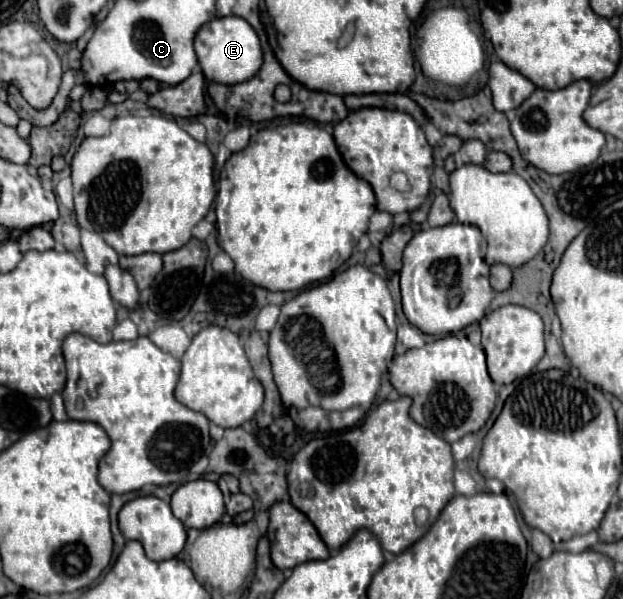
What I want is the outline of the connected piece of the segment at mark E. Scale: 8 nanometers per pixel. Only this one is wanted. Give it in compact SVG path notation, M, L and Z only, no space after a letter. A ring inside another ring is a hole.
M215 17L205 23L195 35L195 53L205 79L223 85L235 85L251 79L263 63L259 37L255 29L241 17Z

